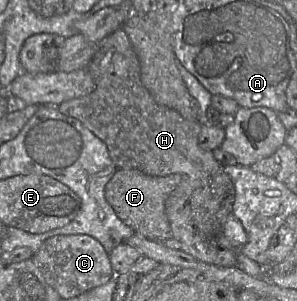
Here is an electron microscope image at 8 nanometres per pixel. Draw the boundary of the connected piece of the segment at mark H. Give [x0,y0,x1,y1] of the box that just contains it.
[57,27,242,267]

